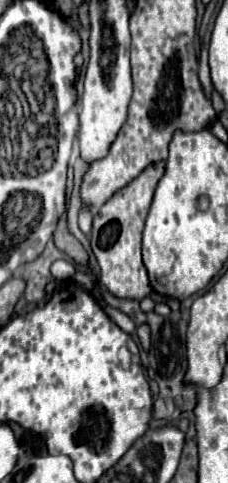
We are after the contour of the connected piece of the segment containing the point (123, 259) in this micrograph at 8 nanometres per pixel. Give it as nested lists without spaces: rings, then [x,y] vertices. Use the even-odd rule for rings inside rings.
[[[153,163],[143,169],[129,185],[119,189],[111,195],[111,199],[95,213],[93,217],[93,231],[91,231],[91,249],[101,267],[101,283],[121,299],[135,299],[141,301],[151,293],[147,269],[141,261],[141,231],[145,225],[147,211],[151,207],[153,191],[157,181],[165,173],[165,163]]]

